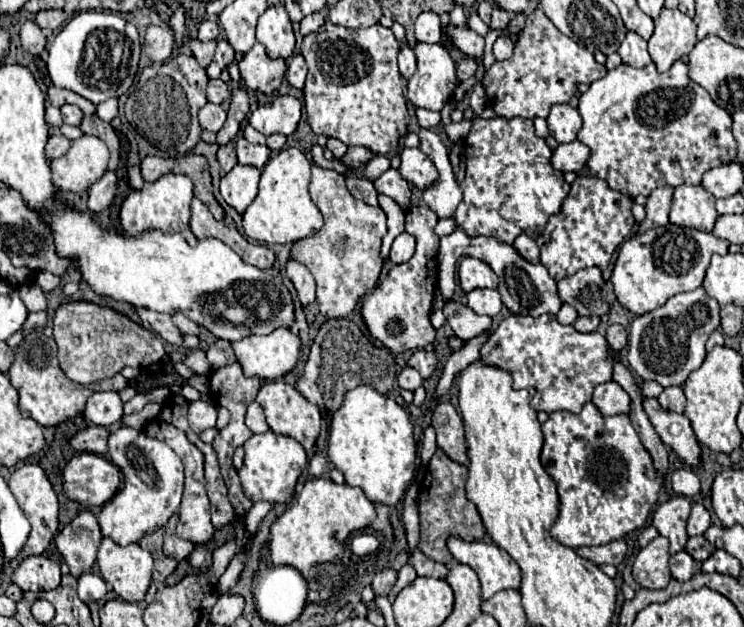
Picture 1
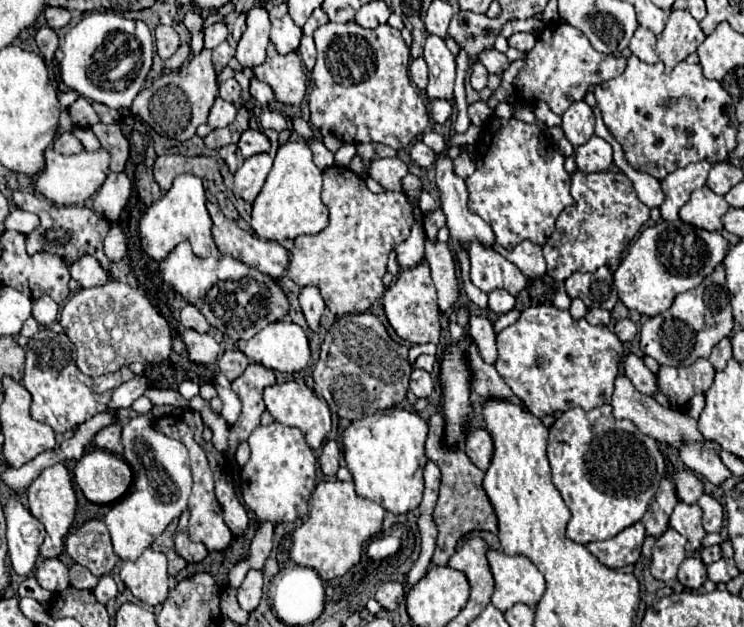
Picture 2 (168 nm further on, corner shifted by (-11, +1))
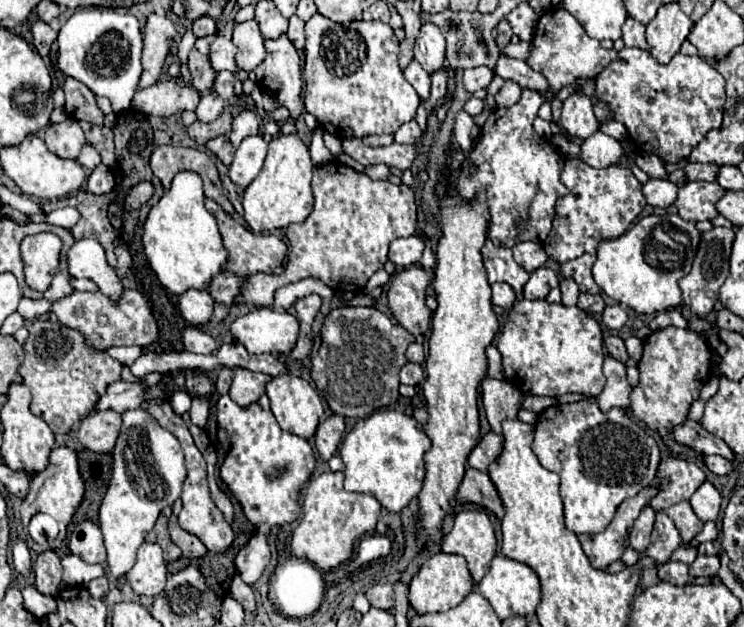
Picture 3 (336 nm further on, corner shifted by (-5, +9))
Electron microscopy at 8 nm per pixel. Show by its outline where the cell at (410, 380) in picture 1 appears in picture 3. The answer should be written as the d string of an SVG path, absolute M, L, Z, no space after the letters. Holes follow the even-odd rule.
M407 362L403 368L401 368L401 384L409 384L409 386L419 386L423 382L423 368L421 364L411 364Z

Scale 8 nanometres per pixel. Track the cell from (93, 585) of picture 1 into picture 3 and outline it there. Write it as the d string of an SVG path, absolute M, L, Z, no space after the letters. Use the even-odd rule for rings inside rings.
M101 576L101 578L91 580L89 586L87 586L87 590L89 590L89 594L91 594L93 598L103 598L103 596L107 594L107 588L109 588L109 584L107 584L107 576Z

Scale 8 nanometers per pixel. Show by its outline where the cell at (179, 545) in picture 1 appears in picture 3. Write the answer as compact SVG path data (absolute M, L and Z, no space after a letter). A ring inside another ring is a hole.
M177 500L177 502L173 504L173 514L171 514L171 518L169 518L169 534L171 534L171 540L181 548L183 556L187 556L187 558L201 558L201 556L207 552L207 548L205 548L205 544L203 544L197 536L185 532L185 530L177 524L177 514L179 514L179 510L181 510L181 500Z

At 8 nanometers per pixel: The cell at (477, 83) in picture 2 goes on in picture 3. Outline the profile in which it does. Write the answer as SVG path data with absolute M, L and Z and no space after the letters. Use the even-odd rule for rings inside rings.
M485 66L469 68L463 74L463 84L465 84L467 92L475 92L479 88L487 88L491 80L493 80L493 72L489 68L485 68Z

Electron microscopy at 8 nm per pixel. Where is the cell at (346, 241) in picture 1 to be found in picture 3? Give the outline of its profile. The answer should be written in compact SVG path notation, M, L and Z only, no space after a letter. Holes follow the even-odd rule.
M331 160L315 166L313 196L315 196L315 206L309 218L303 224L291 224L285 230L289 238L289 256L287 256L285 272L281 276L269 276L269 274L251 276L245 292L241 294L241 302L253 306L273 306L277 288L299 282L303 278L317 278L337 292L361 292L367 286L371 274L383 268L383 264L387 262L389 244L395 238L411 236L417 226L417 208L415 208L413 190L409 186L405 184L397 186L391 184L389 180L375 182L367 174L359 174L339 160Z

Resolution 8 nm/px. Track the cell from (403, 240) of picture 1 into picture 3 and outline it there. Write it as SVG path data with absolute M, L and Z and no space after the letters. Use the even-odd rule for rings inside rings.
M407 236L407 238L397 238L391 242L389 248L389 260L397 266L397 268L407 268L413 266L415 262L421 260L423 254L423 240L419 236Z

